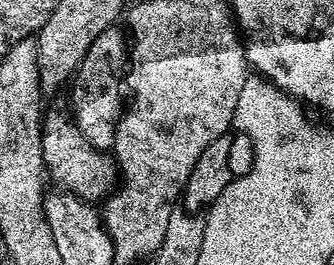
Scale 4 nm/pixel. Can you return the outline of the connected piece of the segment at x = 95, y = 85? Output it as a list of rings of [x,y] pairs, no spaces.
[[[115,26],[104,30],[104,34],[100,34],[92,46],[88,46],[88,54],[84,54],[78,71],[72,77],[69,111],[74,124],[94,148],[110,150],[114,147],[114,135],[124,111],[124,77],[127,67],[128,36],[121,27]]]

